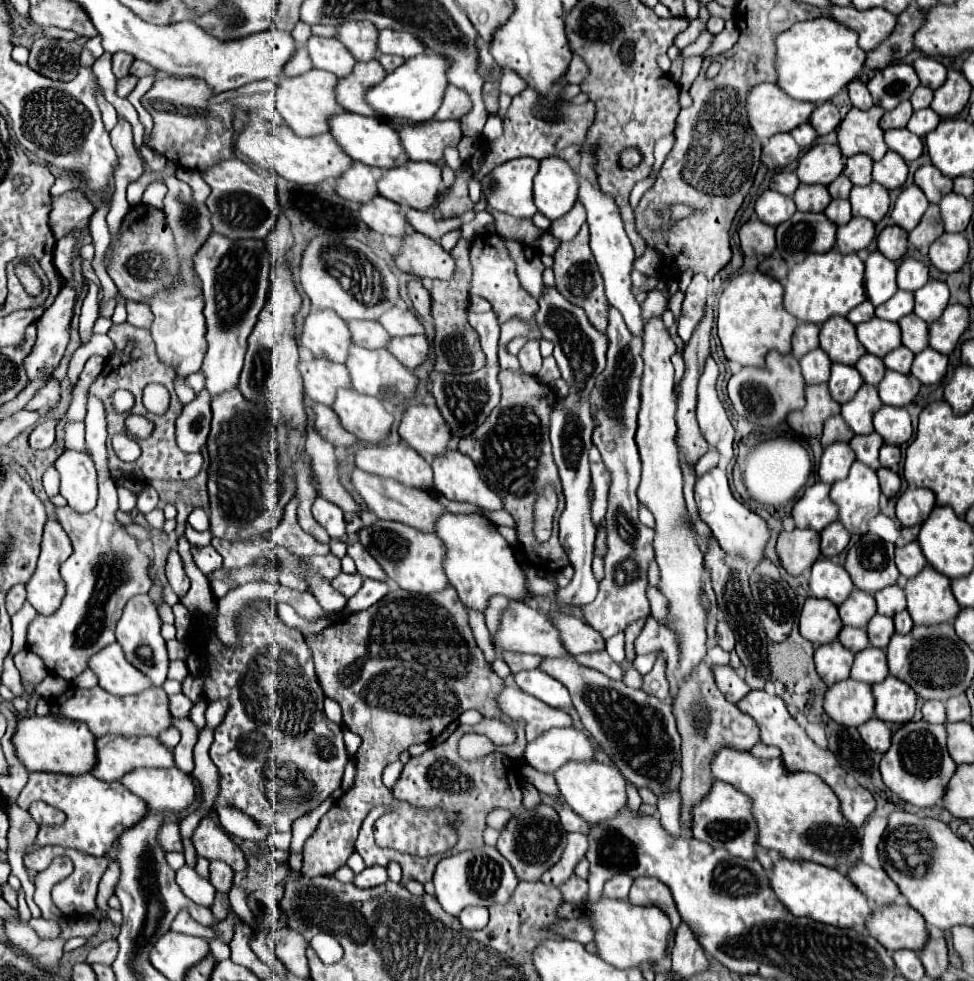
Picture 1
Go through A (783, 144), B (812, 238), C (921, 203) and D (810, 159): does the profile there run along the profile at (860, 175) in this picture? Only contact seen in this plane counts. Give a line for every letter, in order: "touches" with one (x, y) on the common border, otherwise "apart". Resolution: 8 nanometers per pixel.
A: apart
B: apart
C: apart
D: touches (844, 165)

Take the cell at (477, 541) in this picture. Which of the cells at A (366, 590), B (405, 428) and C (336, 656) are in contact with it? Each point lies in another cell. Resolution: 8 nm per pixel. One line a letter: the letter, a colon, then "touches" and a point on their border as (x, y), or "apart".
A: apart
B: apart
C: touches (457, 595)

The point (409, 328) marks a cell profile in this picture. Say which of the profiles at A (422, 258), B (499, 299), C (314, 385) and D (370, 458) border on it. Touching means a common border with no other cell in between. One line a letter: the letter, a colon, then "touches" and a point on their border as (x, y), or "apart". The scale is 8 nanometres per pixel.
A: apart
B: apart
C: apart
D: apart

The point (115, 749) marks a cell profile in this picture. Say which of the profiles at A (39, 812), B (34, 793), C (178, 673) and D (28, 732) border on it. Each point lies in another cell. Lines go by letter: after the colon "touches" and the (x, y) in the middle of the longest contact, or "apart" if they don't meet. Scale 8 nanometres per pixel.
A: apart
B: touches (101, 779)
C: apart
D: touches (95, 755)

